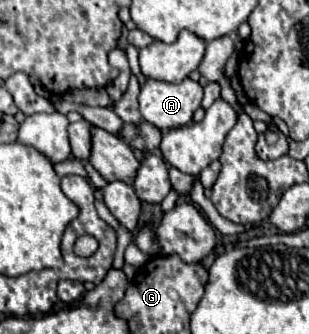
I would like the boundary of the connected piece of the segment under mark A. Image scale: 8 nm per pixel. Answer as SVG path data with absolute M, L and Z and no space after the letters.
M148 79L138 97L142 119L162 131L184 127L200 107L202 95L204 87L192 79L184 79L182 83Z

